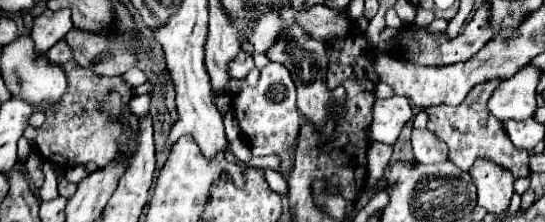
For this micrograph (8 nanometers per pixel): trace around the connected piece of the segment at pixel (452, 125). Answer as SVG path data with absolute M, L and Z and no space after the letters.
M489 80L485 84L477 84L467 98L459 104L459 106L447 106L447 104L439 104L439 106L429 106L425 108L429 122L427 128L431 132L435 132L447 146L449 146L449 160L453 164L457 164L463 170L469 170L473 166L475 160L485 158L495 162L497 166L509 170L515 178L525 178L529 176L529 154L523 150L517 150L511 140L507 138L507 134L503 132L503 124L501 120L497 120L495 116L491 116L491 112L487 110L487 100L491 96L491 92L497 88L501 80Z

